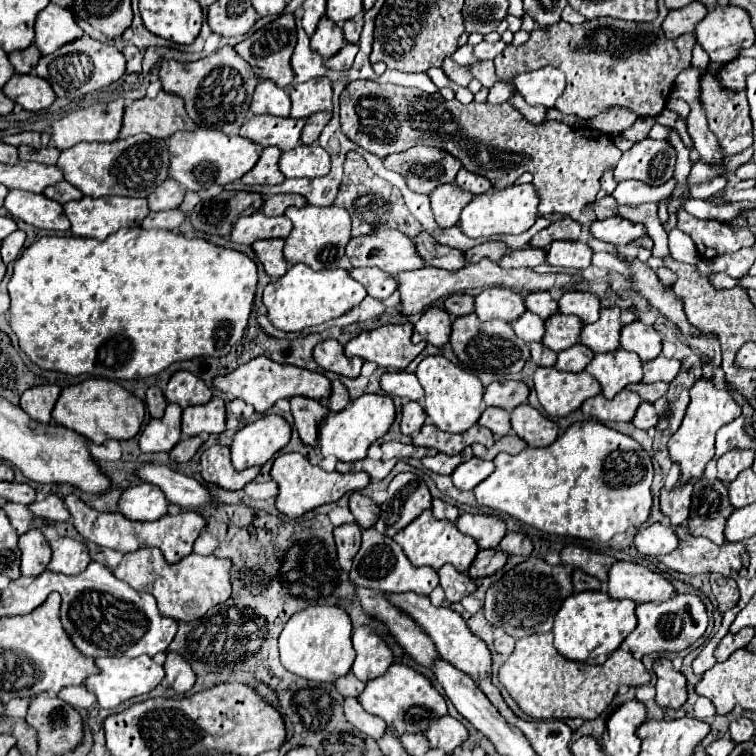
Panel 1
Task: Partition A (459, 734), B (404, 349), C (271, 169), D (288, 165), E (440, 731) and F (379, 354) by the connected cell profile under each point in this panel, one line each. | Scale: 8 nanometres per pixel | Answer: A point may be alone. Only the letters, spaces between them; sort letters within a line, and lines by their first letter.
A E
B F
C
D

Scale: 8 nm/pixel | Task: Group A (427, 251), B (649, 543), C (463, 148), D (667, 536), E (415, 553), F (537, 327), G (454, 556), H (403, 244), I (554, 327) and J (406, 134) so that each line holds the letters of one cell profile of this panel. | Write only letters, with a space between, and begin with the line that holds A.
A
B D
C J
E G
F
H
I

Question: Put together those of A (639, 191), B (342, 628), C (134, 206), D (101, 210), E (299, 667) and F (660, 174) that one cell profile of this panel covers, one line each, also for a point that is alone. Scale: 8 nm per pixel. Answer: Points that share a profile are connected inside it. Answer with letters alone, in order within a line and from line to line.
A
B E
C D
F

